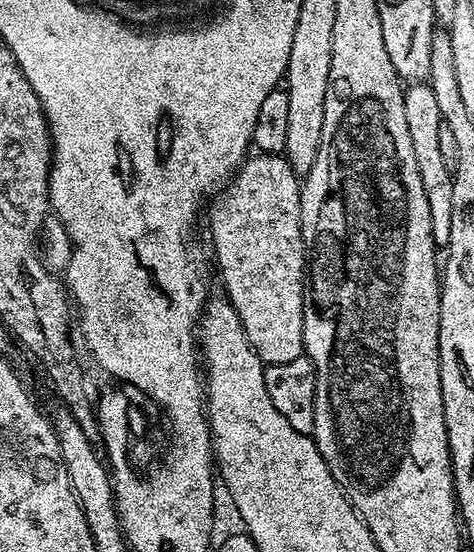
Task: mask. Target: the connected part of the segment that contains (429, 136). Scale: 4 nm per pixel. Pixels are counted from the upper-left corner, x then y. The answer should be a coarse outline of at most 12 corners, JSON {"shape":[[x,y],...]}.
{"shape":[[429,82],[404,90],[416,169],[435,248],[452,229],[454,172],[440,154],[443,123]]}

